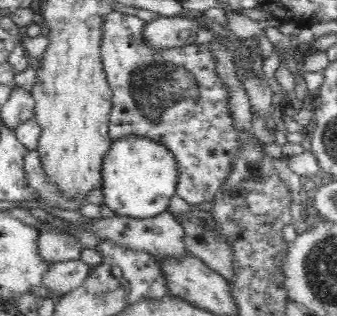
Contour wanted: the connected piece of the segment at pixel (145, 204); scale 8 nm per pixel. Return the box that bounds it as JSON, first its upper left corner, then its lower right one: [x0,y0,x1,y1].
[102,133,180,217]

